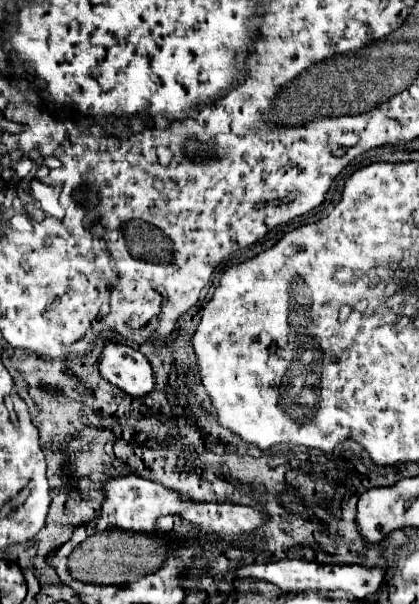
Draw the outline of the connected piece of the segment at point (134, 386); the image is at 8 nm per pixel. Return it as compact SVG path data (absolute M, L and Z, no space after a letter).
M107 343L101 353L101 375L131 397L145 397L155 389L151 363L127 345Z

